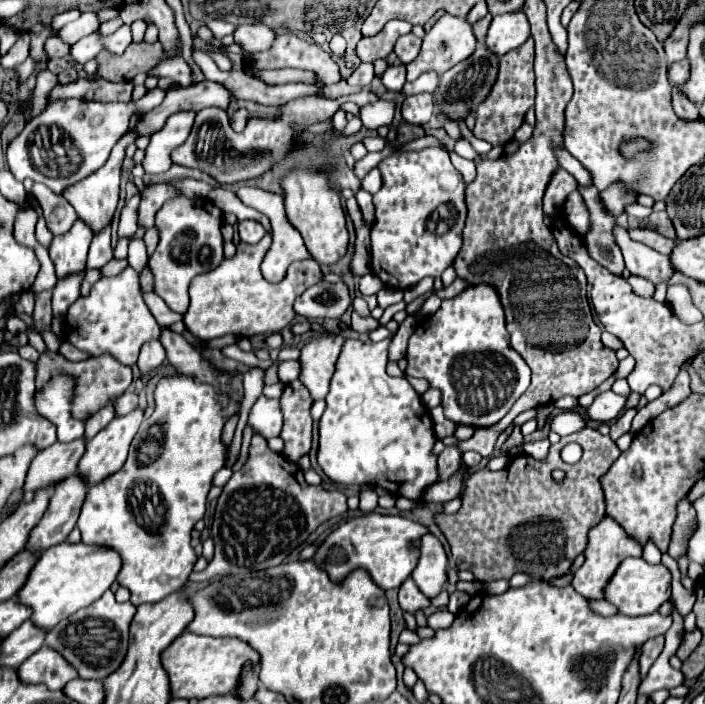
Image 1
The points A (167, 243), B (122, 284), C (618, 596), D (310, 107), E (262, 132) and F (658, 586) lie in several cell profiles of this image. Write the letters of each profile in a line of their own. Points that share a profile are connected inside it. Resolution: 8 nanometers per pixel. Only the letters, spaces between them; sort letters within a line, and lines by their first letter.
A
B
C F
D E

